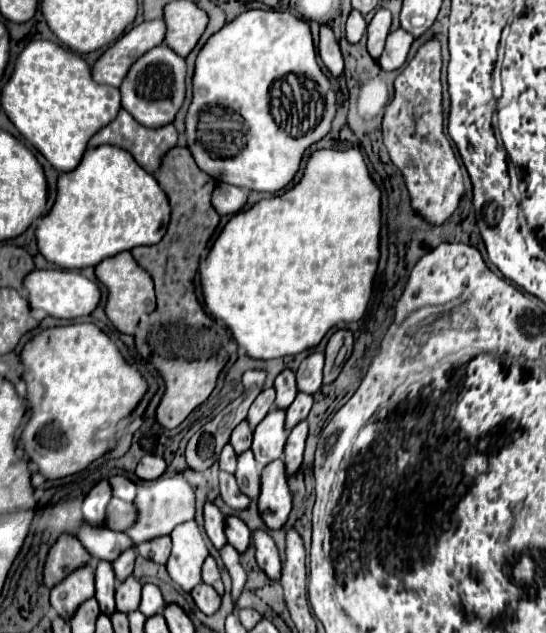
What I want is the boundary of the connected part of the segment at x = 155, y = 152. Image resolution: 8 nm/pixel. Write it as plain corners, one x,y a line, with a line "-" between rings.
121,107
119,113
117,113
117,117
113,119
113,123
105,125
103,129
99,129
99,131
89,139
87,147
99,147
99,145
105,145
105,143
129,151
129,153
135,157
135,161
137,161
147,173
153,175
153,173
157,173
157,169
159,169
159,159
161,159
161,155
167,153
167,151
177,143
177,131
175,131
175,127
173,127
171,123
169,123
169,125
163,125
163,127
157,127
157,129
147,129
147,127
139,125
139,123

